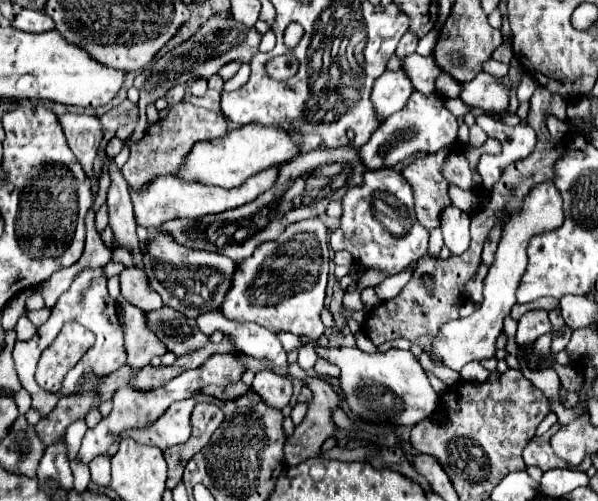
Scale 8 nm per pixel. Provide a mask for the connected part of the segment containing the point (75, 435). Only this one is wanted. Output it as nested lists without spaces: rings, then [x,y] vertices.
[[[79,418],[75,424],[69,426],[69,430],[67,430],[67,434],[65,434],[65,442],[67,442],[67,458],[69,458],[69,460],[73,460],[73,458],[77,456],[85,432],[87,432],[87,424],[85,424],[83,418]]]

